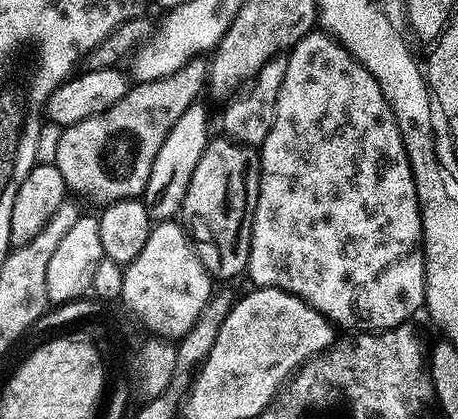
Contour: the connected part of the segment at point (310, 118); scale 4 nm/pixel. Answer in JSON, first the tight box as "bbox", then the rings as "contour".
{"bbox":[248,29,426,333],"contour":[[[315,29],[310,34],[305,35],[299,43],[289,48],[286,68],[284,69],[284,77],[282,84],[278,90],[276,97],[276,113],[272,121],[272,129],[268,133],[268,137],[260,144],[260,152],[262,151],[262,176],[258,179],[258,196],[252,199],[252,218],[248,223],[248,235],[250,231],[250,279],[255,288],[260,287],[278,287],[281,291],[287,291],[289,295],[297,295],[308,306],[316,308],[331,324],[337,325],[339,328],[345,329],[350,333],[357,332],[377,332],[387,331],[390,328],[398,327],[407,321],[413,320],[412,317],[419,310],[423,310],[426,301],[426,262],[421,256],[420,244],[422,242],[422,212],[418,210],[418,195],[416,194],[416,185],[414,184],[414,174],[410,168],[410,159],[406,155],[406,146],[402,143],[402,134],[394,120],[392,109],[388,105],[388,101],[384,97],[384,93],[380,89],[380,85],[376,81],[376,77],[372,77],[372,73],[368,73],[368,69],[355,56],[349,55],[343,49],[337,38],[331,37],[321,30]]]}

